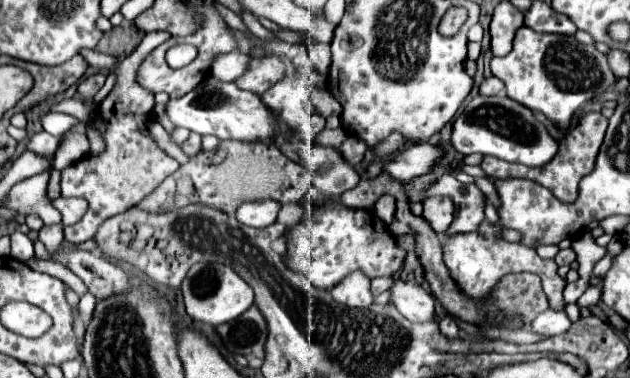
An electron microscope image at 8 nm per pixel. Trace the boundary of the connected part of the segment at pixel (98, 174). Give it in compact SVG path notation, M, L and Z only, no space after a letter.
M146 32L140 46L122 62L116 64L112 72L118 74L118 82L112 92L100 104L100 130L106 140L106 152L100 156L86 156L80 162L62 170L62 196L64 198L86 198L90 208L74 226L64 228L64 238L72 244L86 242L94 236L98 224L106 218L126 212L130 206L138 204L148 196L168 174L178 170L178 162L160 150L152 138L142 132L148 128L150 116L154 116L154 94L142 88L136 80L136 72L146 56L170 38L168 32Z

